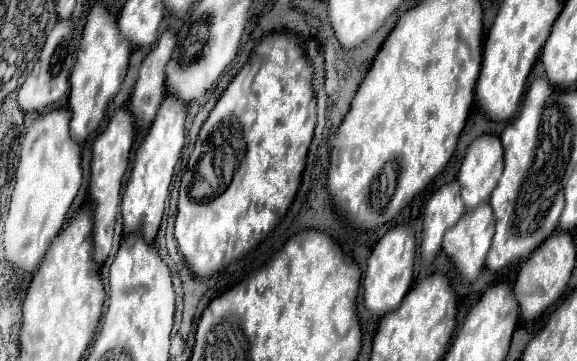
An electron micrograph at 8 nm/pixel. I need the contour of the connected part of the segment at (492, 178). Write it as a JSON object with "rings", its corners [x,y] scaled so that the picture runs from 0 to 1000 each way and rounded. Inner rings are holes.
{"rings":[[[835,371],[811,404],[790,488],[801,521],[808,582],[825,576],[849,548],[853,526],[860,521],[863,488],[870,482],[870,465],[870,399],[863,377]]]}

